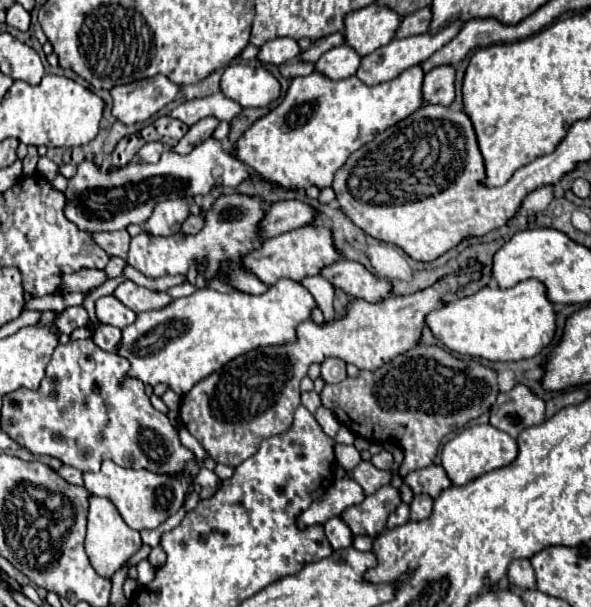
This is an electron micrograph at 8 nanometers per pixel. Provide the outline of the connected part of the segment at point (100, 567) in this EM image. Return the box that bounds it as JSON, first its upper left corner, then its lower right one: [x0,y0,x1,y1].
[85,496,141,580]

